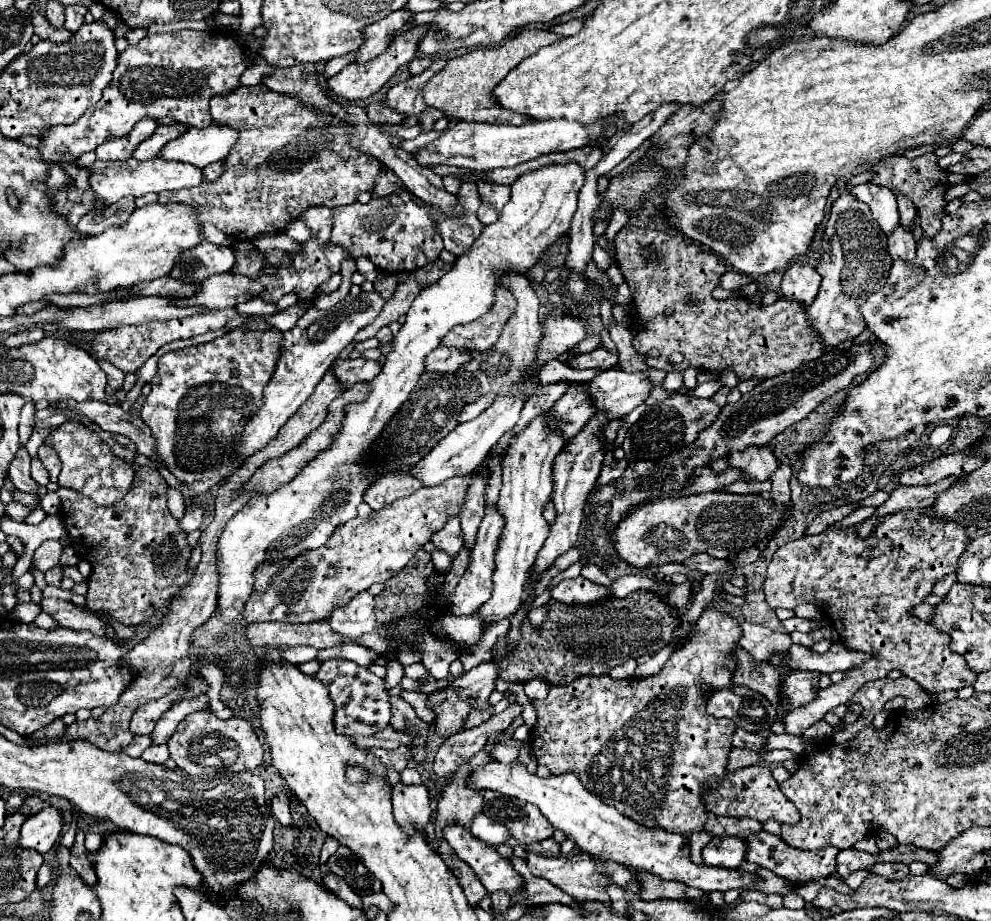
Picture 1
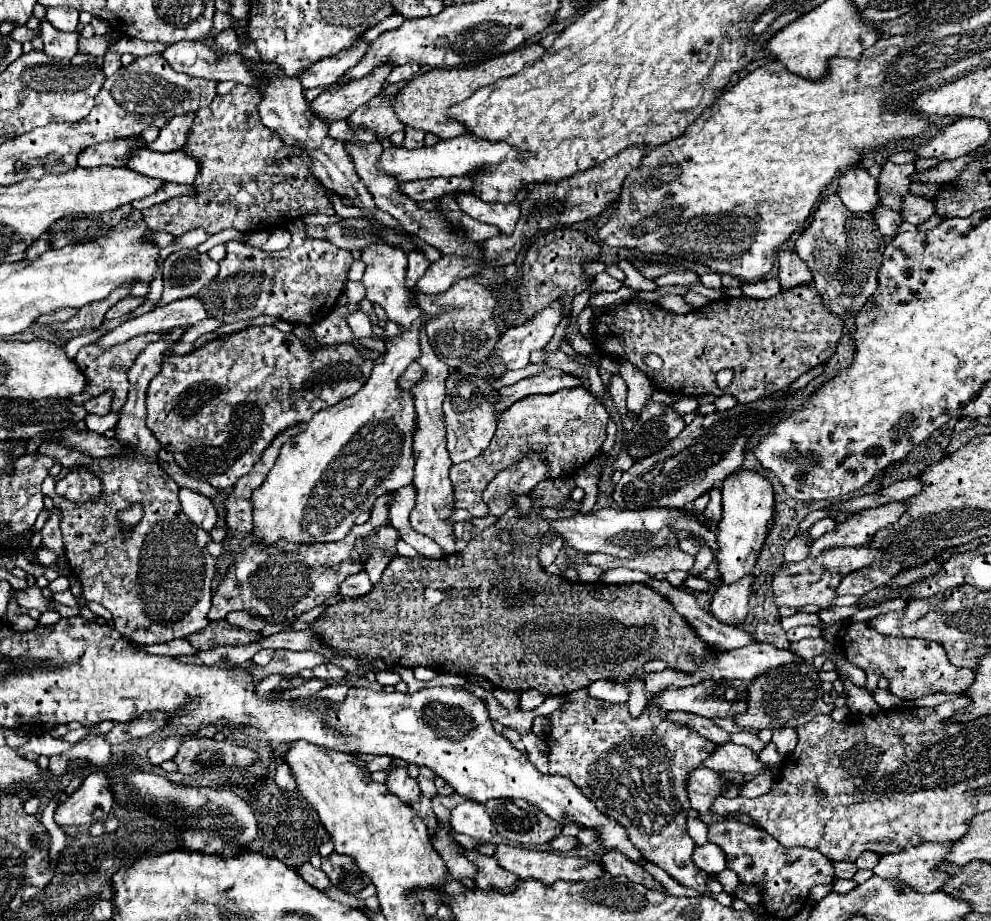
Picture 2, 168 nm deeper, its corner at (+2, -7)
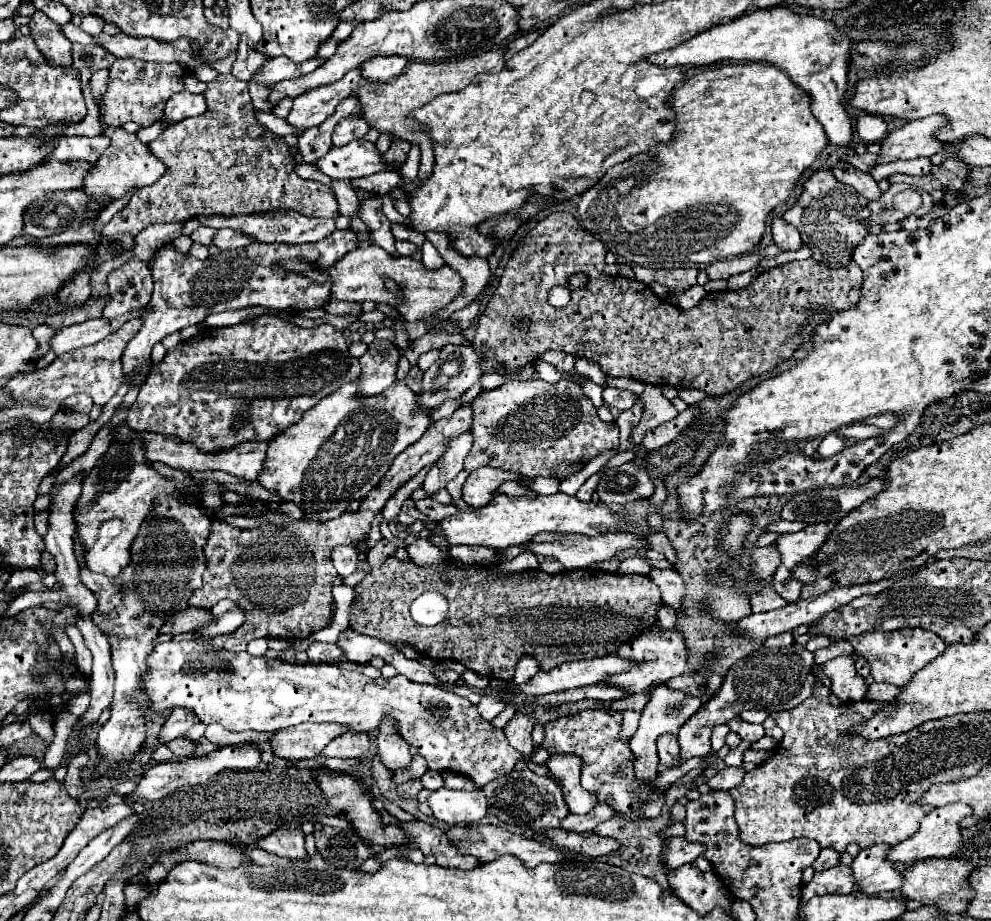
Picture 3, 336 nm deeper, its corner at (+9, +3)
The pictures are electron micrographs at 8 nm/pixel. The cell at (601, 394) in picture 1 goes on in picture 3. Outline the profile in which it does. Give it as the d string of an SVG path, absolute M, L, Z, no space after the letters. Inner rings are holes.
M530 380L530 382L508 382L494 390L480 392L478 398L472 400L472 428L470 434L474 438L472 448L466 456L464 470L472 472L482 466L496 466L502 470L516 470L524 476L544 476L564 480L580 472L592 458L604 454L602 448L616 448L619 444L619 428L617 424L606 424L596 414L596 406L590 398L574 398L572 382L544 382L544 380Z

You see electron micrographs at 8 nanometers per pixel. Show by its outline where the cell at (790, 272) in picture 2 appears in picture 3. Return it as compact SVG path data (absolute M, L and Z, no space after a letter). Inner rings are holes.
M782 216L772 218L772 236L774 236L774 242L786 252L790 250L794 252L802 248L800 232L796 232L796 228L792 228L792 224L788 224Z

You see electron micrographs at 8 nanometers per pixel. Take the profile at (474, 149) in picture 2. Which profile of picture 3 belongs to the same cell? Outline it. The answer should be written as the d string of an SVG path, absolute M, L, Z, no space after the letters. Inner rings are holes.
M352 140L346 146L332 146L326 156L314 162L314 166L334 180L352 180L386 170L382 156L368 140Z

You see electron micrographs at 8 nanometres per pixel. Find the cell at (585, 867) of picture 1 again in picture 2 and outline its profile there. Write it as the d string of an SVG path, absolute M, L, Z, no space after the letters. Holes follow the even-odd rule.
M497 844L495 858L499 860L499 864L505 870L517 874L519 878L535 878L535 880L541 880L545 886L551 886L557 880L583 882L583 880L595 880L595 878L605 876L603 866L599 862L591 862L587 858L571 858L571 856L561 856L555 852L539 852L539 850L515 848L515 846L507 846L507 844Z

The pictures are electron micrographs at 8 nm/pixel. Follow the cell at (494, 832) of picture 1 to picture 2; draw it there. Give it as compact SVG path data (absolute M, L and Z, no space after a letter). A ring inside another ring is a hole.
M473 800L461 802L451 812L451 826L455 832L467 834L481 842L489 842L497 834L485 806L479 802L473 802Z

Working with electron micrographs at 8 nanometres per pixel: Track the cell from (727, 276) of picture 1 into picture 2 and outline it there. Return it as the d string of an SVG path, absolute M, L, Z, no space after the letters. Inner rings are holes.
M717 272L701 274L701 284L703 284L705 288L717 288L717 290L723 288L723 284L721 284L721 274L717 274Z

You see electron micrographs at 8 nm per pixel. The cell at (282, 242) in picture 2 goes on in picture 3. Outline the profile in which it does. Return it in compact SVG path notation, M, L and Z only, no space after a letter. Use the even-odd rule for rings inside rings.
M224 228L224 230L218 230L212 238L212 244L222 248L222 250L228 250L228 248L238 248L238 246L246 246L250 244L250 238L242 238L240 234L234 234L232 228Z

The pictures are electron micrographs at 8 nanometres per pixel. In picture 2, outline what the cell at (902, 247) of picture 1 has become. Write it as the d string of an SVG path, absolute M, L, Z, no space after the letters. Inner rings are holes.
M879 206L873 218L875 218L877 226L879 226L879 232L881 232L883 236L887 236L887 238L895 238L897 228L899 228L899 224L903 222L899 212L893 212L893 210L885 208L885 206Z

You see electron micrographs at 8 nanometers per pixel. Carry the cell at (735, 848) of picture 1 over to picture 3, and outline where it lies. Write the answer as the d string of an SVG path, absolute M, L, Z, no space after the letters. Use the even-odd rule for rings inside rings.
M668 838L664 842L660 862L664 868L680 868L682 864L694 862L704 852L704 844L688 842L686 838Z

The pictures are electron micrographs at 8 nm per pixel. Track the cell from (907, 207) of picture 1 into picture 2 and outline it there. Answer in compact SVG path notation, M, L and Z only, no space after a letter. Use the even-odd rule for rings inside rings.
M883 164L883 172L879 176L879 196L885 206L891 206L895 212L903 210L903 198L909 194L913 172L913 164Z

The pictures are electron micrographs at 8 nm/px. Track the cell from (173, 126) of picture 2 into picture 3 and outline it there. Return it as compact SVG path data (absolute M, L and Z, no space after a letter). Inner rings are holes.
M178 92L166 102L164 120L180 122L190 116L200 116L206 112L206 100L202 94L190 94L190 92Z

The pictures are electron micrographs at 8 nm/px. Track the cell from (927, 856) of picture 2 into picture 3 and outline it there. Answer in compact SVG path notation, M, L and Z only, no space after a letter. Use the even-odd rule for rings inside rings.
M874 844L858 852L858 856L850 864L854 888L864 894L878 894L884 890L898 892L902 876L894 870L894 862L886 860L888 850L888 844Z

